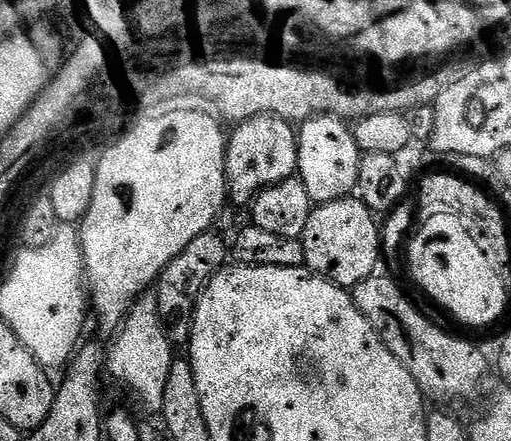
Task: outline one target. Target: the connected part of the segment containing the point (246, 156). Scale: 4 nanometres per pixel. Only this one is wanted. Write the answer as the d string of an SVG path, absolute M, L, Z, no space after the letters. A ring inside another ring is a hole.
M256 115L242 120L227 141L227 190L230 202L250 204L259 192L292 178L299 170L296 128L276 115Z

